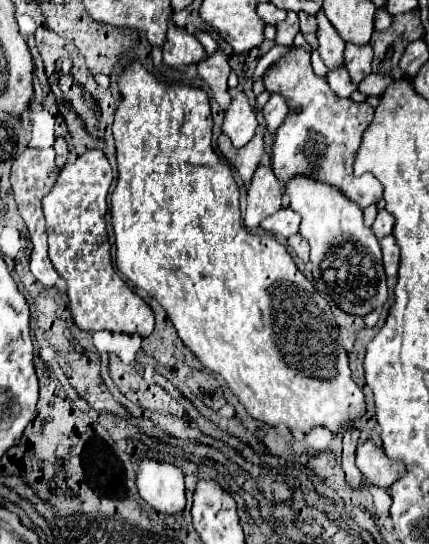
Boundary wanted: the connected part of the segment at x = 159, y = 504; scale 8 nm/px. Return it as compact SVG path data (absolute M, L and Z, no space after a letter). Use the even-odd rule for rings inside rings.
M141 454L135 482L139 496L157 512L177 514L185 508L183 470L179 466Z

